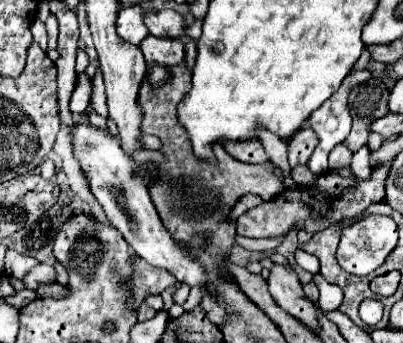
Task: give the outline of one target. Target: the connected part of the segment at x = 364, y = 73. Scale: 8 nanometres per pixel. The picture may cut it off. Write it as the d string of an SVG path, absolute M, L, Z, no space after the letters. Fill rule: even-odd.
M367 69L350 73L339 86L339 90L305 122L305 126L311 126L319 136L319 146L315 148L309 160L309 168L315 176L329 172L327 168L329 152L349 136L351 116L347 110L347 98L354 87L370 78L370 74L371 71Z

